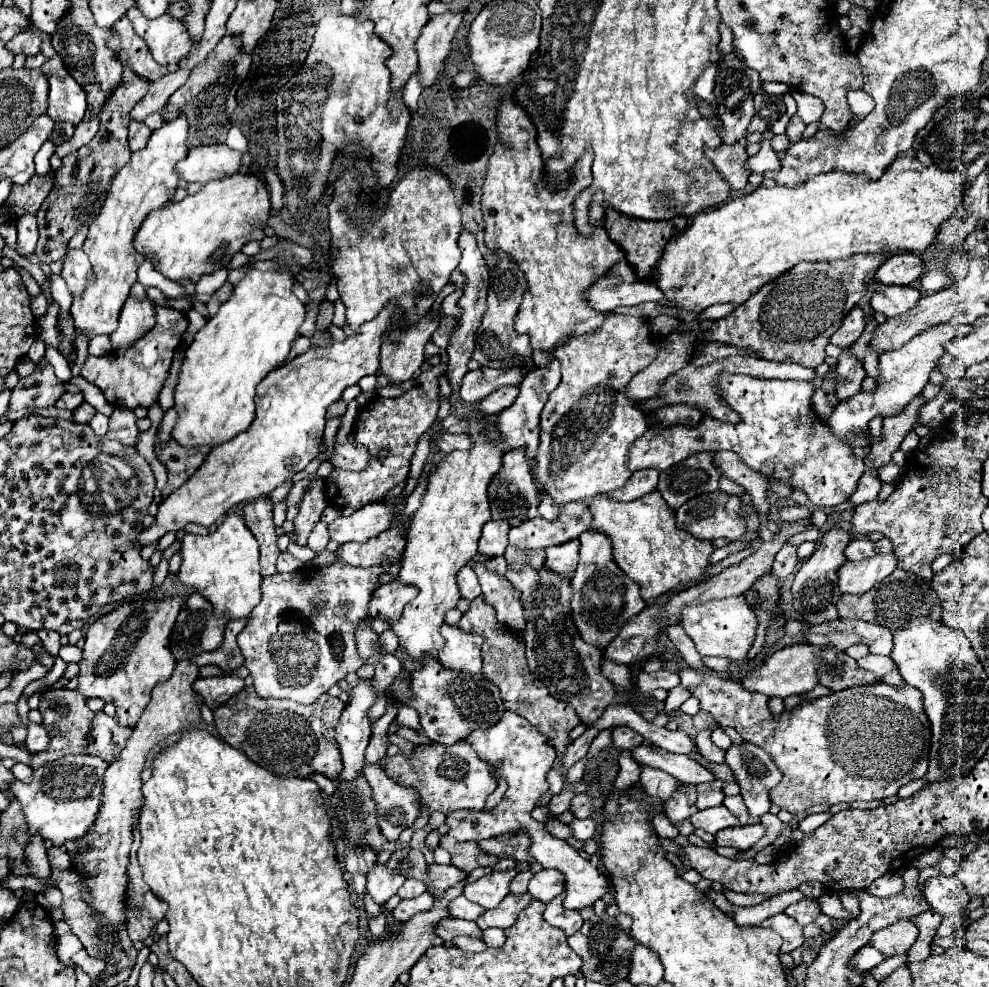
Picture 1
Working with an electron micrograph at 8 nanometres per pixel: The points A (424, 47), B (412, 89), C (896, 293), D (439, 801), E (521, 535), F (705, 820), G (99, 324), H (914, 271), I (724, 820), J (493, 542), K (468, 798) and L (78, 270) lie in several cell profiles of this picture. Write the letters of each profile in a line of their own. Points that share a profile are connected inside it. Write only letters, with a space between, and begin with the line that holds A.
A
B
C
D K
E
F I
G
H
J
L

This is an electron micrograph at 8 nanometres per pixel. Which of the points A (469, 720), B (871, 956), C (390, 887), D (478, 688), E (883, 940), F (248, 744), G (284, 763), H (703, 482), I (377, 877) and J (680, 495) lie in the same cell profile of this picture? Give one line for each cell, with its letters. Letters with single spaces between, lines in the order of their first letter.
A D
B
C I
E
F G
H J

